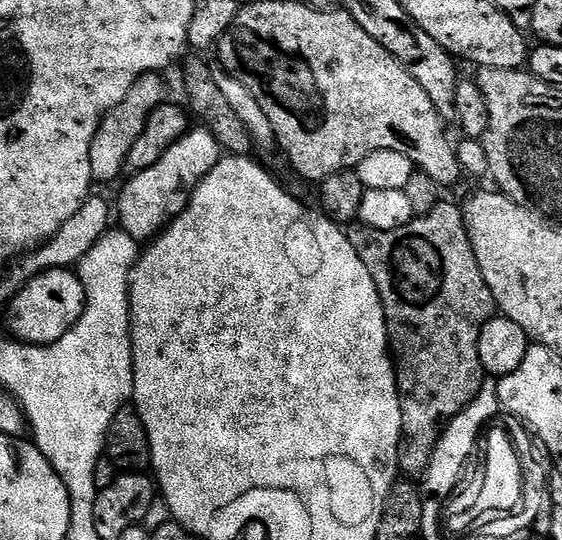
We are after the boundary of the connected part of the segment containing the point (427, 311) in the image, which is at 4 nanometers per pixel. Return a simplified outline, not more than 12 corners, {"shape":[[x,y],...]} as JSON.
{"shape":[[463,211],[345,233],[385,312],[422,476],[497,314]]}

